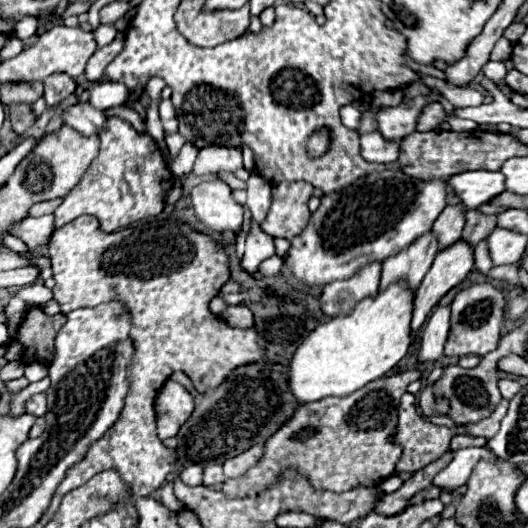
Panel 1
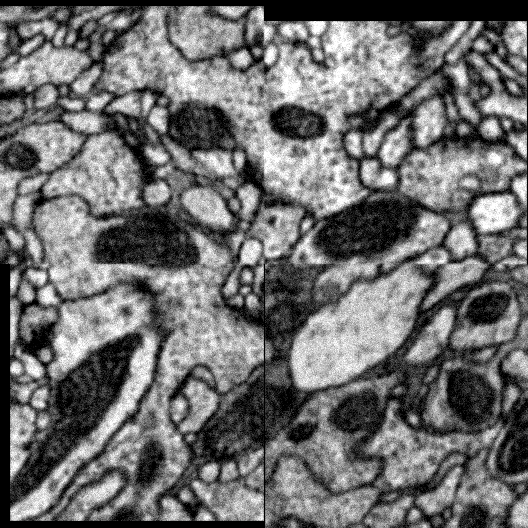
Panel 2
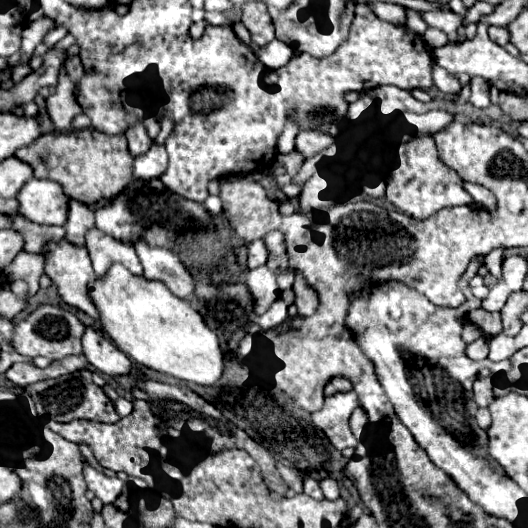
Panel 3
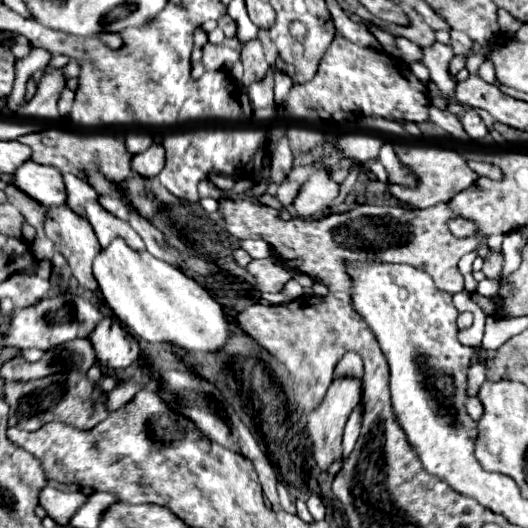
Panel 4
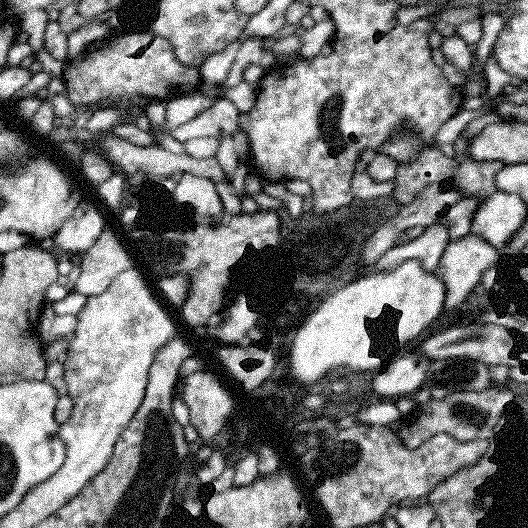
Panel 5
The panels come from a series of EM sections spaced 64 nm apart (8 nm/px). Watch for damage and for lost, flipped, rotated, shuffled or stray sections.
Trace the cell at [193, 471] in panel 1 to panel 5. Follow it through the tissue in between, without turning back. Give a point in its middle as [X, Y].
[213, 466]

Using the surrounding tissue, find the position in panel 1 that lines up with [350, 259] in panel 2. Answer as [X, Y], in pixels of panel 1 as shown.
[359, 242]

